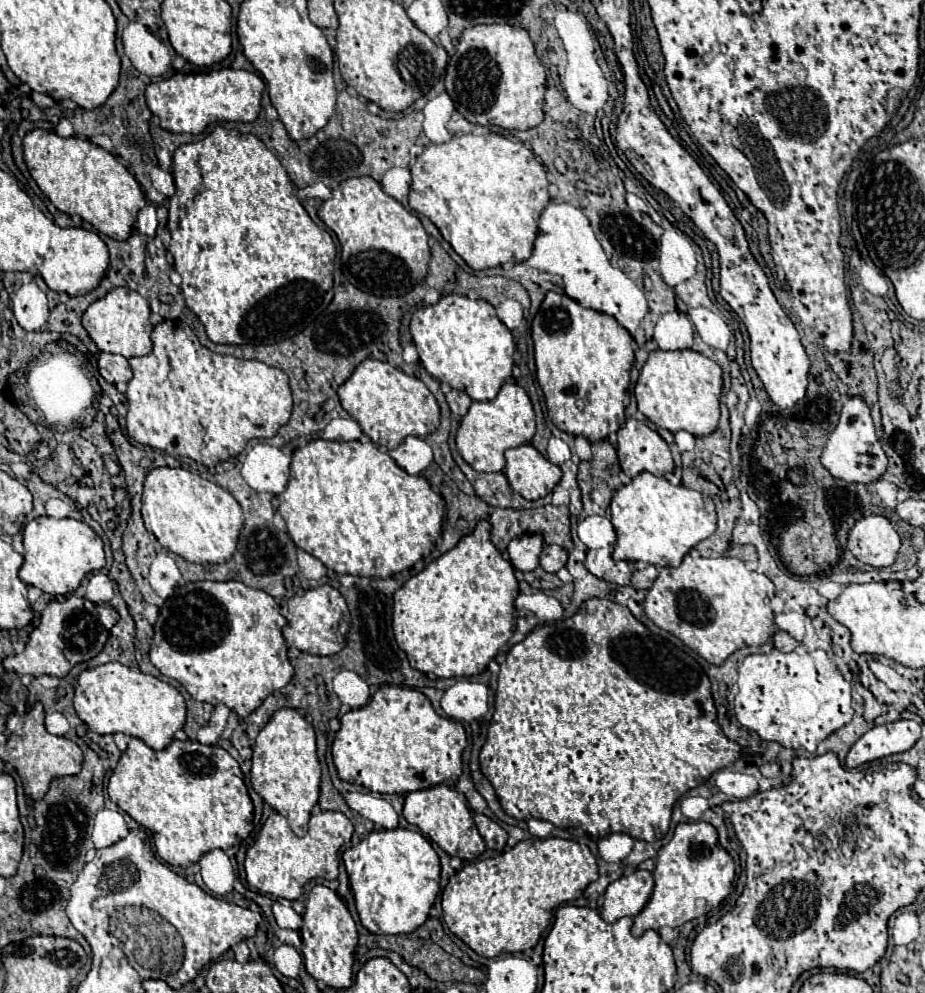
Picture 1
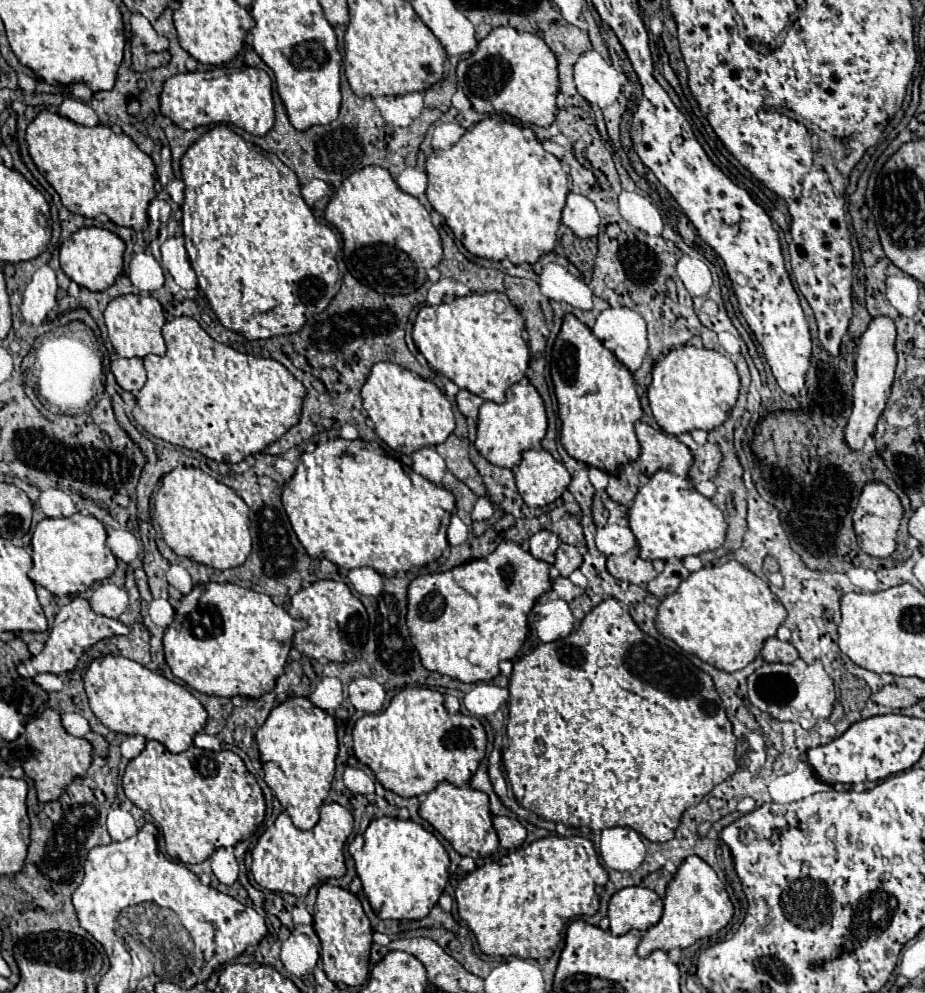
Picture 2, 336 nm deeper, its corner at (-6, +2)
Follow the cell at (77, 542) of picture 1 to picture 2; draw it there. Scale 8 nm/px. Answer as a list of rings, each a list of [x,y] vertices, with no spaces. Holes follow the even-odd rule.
[[[74,513],[64,519],[42,519],[34,529],[32,549],[34,567],[28,577],[58,597],[80,595],[92,583],[108,579],[116,569],[116,557],[106,547],[106,529],[92,515]]]

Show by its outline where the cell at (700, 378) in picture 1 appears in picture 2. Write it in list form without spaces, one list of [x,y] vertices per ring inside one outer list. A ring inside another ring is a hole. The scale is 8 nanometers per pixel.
[[[684,345],[682,349],[672,349],[654,365],[648,401],[660,429],[670,435],[680,435],[694,429],[710,431],[720,427],[738,399],[738,389],[740,381],[736,367],[726,355]]]

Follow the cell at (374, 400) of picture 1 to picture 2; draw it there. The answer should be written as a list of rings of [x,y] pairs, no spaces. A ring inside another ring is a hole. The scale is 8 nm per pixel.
[[[396,363],[372,365],[360,395],[376,435],[400,455],[410,455],[420,447],[438,445],[454,431],[454,413],[446,395],[432,381],[414,377]]]

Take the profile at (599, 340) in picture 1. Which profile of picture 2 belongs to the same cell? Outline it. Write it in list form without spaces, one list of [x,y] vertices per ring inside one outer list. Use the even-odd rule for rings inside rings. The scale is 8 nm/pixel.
[[[572,313],[564,315],[562,329],[554,341],[550,375],[558,399],[558,417],[562,421],[560,443],[570,457],[608,473],[616,473],[620,465],[638,459],[640,443],[634,423],[642,417],[642,407],[634,377],[630,369],[602,345],[590,327]]]

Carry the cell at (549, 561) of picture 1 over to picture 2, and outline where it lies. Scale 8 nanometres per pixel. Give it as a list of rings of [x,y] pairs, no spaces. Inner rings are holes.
[[[560,543],[560,549],[556,551],[556,561],[554,567],[560,571],[562,577],[568,577],[572,571],[576,571],[582,563],[582,555],[578,553],[576,547]]]

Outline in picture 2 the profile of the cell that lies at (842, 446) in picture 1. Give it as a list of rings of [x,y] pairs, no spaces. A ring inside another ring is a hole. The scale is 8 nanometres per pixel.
[[[888,317],[872,319],[870,327],[864,331],[856,345],[856,379],[852,389],[852,415],[844,429],[844,441],[852,451],[862,451],[868,437],[874,435],[878,417],[886,405],[890,395],[890,385],[894,381],[894,367],[896,367],[896,351],[894,351],[896,327]]]

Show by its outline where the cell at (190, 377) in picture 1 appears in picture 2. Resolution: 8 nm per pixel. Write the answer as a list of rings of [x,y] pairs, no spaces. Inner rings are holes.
[[[192,317],[168,319],[162,335],[168,351],[164,357],[144,357],[148,379],[138,391],[136,405],[132,409],[136,425],[146,429],[150,435],[172,445],[198,451],[216,463],[240,463],[248,455],[264,451],[270,443],[280,439],[290,427],[298,423],[306,389],[282,363],[238,353],[232,347],[214,341]]]

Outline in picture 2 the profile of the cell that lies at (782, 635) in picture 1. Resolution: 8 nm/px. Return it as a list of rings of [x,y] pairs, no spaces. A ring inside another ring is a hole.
[[[770,637],[764,643],[762,657],[768,663],[794,663],[798,659],[798,651],[796,651],[796,647],[792,643],[780,641],[778,637]]]

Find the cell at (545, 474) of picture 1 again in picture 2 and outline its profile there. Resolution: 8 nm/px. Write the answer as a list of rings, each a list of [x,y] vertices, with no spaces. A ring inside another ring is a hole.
[[[544,449],[524,451],[514,475],[518,491],[528,507],[544,507],[556,501],[570,485],[566,467]]]

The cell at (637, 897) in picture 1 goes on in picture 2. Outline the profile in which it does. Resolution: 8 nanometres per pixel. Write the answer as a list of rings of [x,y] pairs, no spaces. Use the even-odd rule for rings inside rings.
[[[640,885],[624,887],[616,891],[608,905],[610,931],[614,935],[624,935],[630,929],[646,931],[656,925],[662,917],[662,899],[656,891]]]

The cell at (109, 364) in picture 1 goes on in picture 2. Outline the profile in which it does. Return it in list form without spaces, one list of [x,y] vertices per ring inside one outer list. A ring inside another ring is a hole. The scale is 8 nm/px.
[[[116,357],[112,361],[112,373],[118,381],[118,385],[126,391],[140,391],[140,387],[146,383],[146,371],[142,365],[142,359],[132,357],[132,359],[124,359],[124,357]]]

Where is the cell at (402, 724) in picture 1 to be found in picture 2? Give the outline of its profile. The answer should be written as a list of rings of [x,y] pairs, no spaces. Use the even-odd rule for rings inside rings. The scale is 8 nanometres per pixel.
[[[406,687],[392,697],[384,711],[356,721],[354,757],[372,769],[384,789],[400,797],[414,797],[430,793],[442,781],[456,787],[470,783],[486,751],[486,731],[476,717],[448,713],[442,701],[442,693],[434,689]]]

